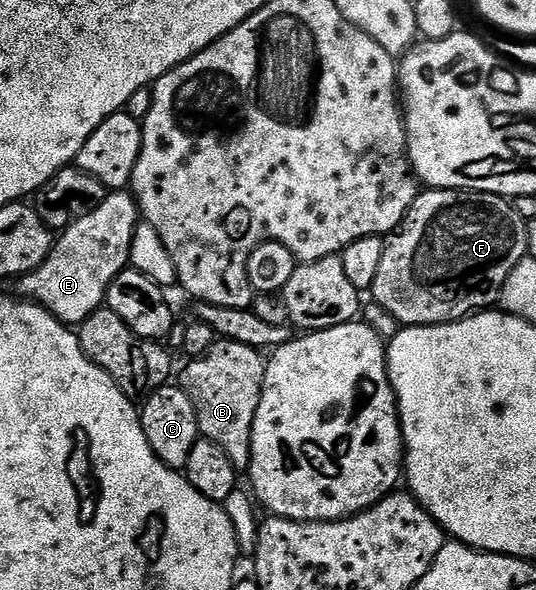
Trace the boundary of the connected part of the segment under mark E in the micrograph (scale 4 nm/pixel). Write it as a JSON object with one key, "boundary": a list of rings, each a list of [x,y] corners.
{"boundary":[[[126,189],[110,191],[104,202],[96,205],[96,209],[78,216],[65,231],[55,238],[48,257],[37,271],[30,271],[17,280],[17,294],[23,299],[29,299],[31,303],[38,303],[44,309],[48,309],[62,323],[81,325],[93,311],[99,310],[105,304],[110,282],[121,271],[130,267],[132,233],[138,222],[140,222],[140,212],[138,202],[134,200],[133,194]]]}

